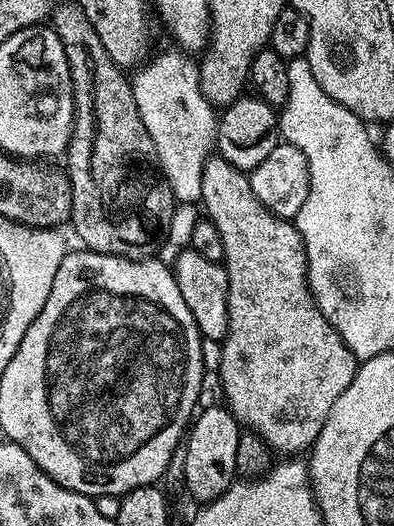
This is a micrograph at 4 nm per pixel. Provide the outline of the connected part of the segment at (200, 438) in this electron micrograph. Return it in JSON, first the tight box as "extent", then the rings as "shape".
{"extent":[184,405,241,504],"shape":[[[224,405],[206,408],[193,421],[192,431],[190,427],[186,435],[186,473],[184,474],[184,487],[186,491],[189,491],[197,499],[197,504],[211,503],[219,495],[226,493],[228,486],[237,478],[236,458],[238,457],[238,437],[241,430],[241,424],[238,422],[236,416]]]}

